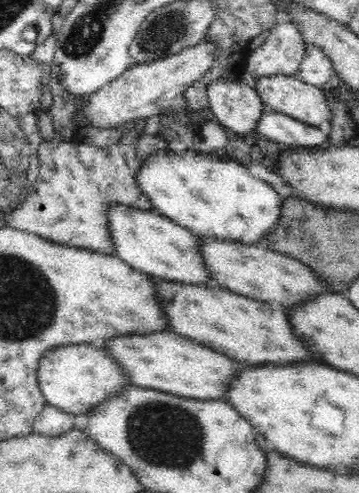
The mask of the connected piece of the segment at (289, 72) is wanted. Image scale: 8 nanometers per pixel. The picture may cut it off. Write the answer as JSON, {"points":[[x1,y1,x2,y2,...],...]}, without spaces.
{"points":[[282,18,268,32,266,41,252,52,243,69,260,80,266,76,298,76,307,44,298,26]]}

